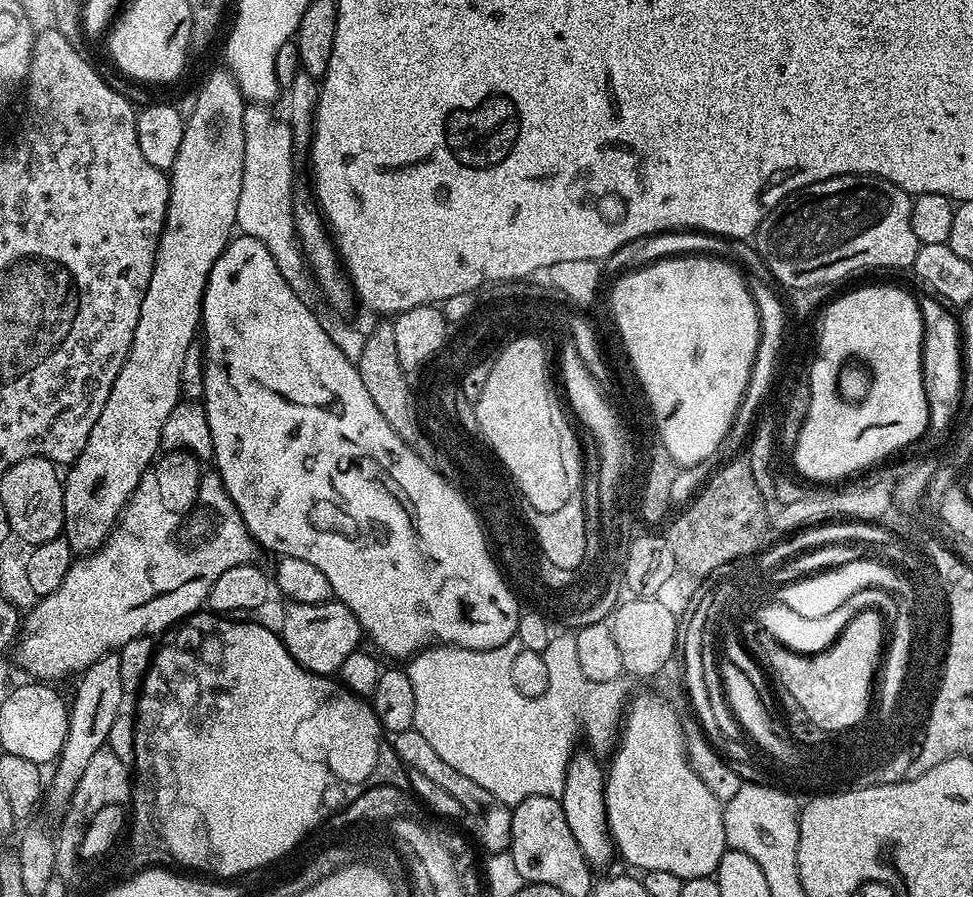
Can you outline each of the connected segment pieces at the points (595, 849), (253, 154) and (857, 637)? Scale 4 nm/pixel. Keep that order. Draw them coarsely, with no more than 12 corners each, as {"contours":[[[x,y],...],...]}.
{"contours":[[[573,751],[559,796],[593,866],[614,860],[595,753]],[[267,105],[243,112],[237,229],[342,354],[366,334],[316,287],[293,222],[292,126]],[[876,610],[811,654],[761,635],[763,663],[816,723],[861,724],[886,648]]]}

